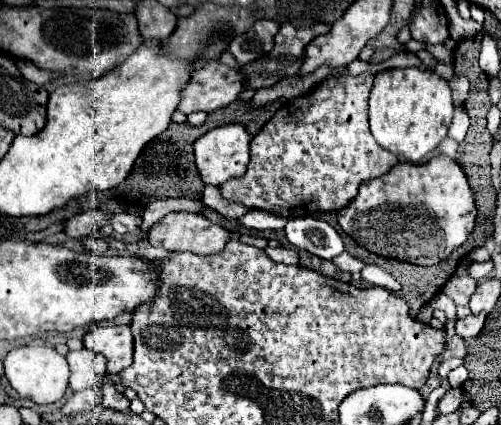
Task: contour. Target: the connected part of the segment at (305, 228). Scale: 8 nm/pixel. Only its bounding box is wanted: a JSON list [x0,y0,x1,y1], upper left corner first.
[285,216,345,260]

